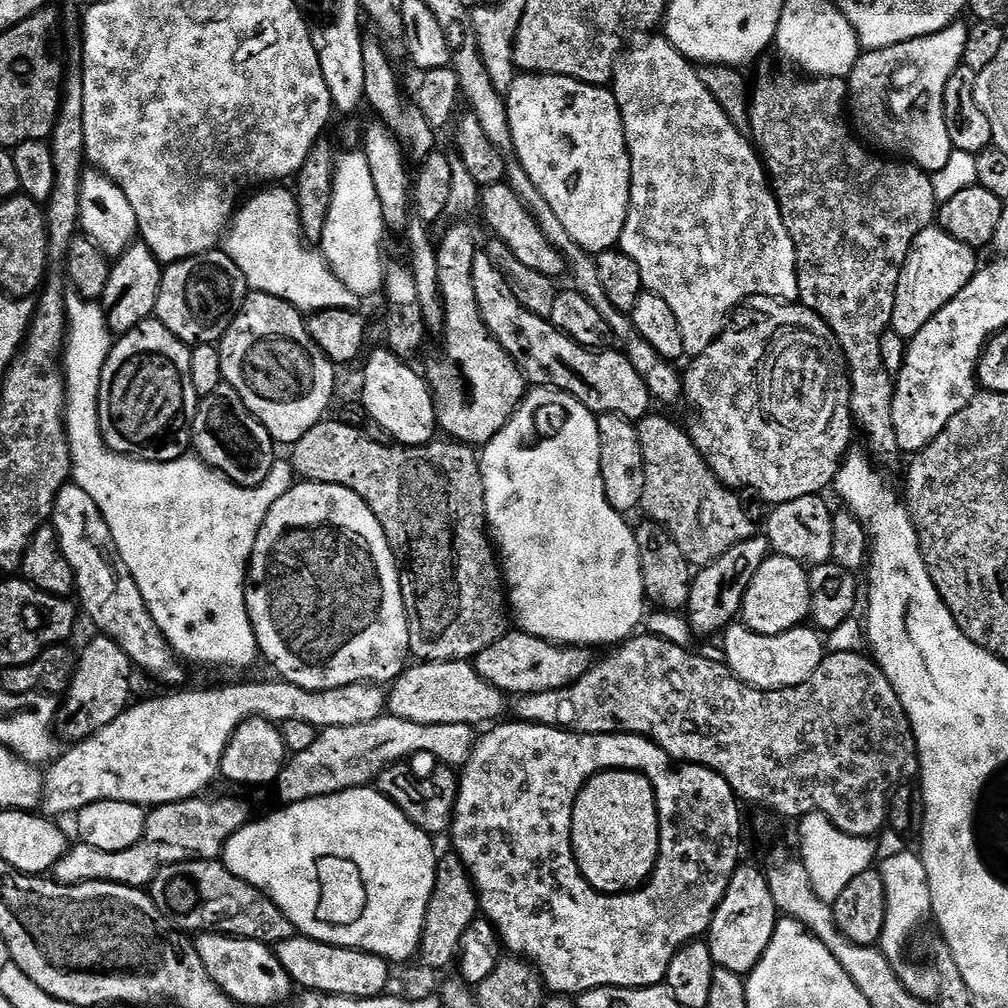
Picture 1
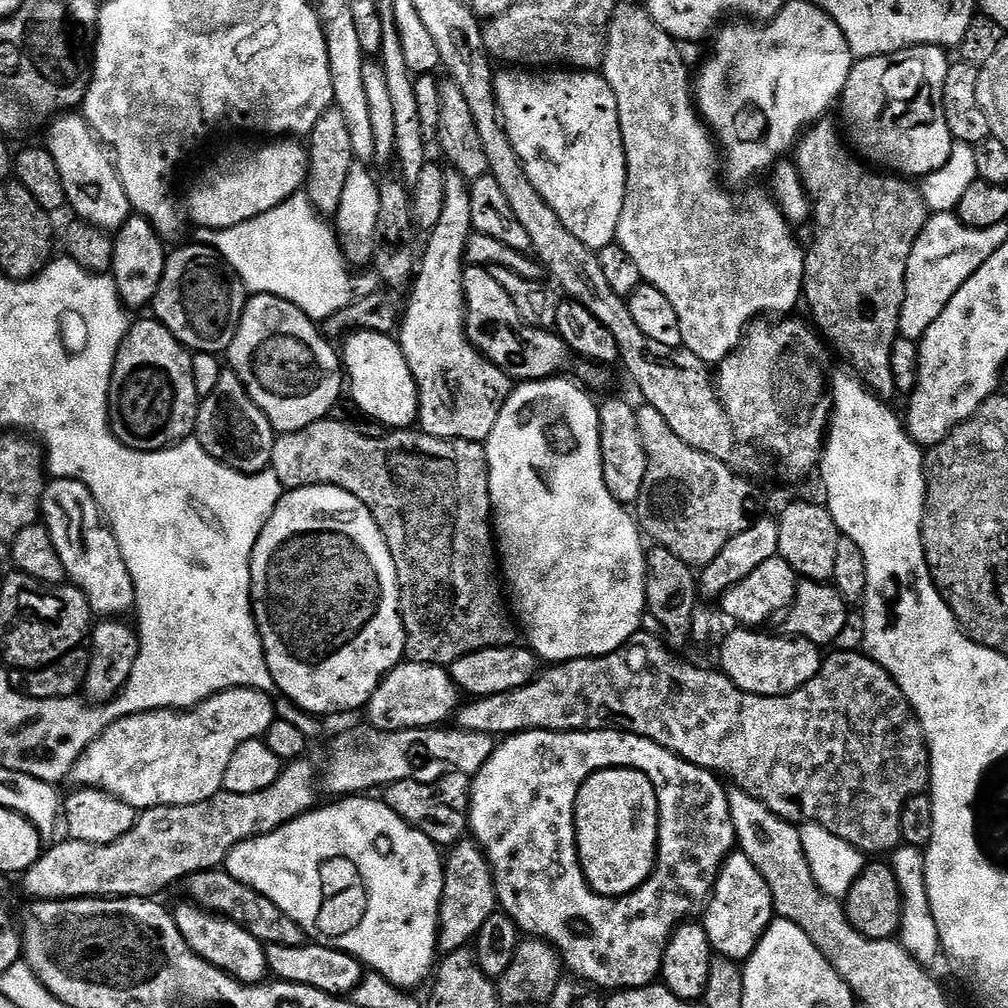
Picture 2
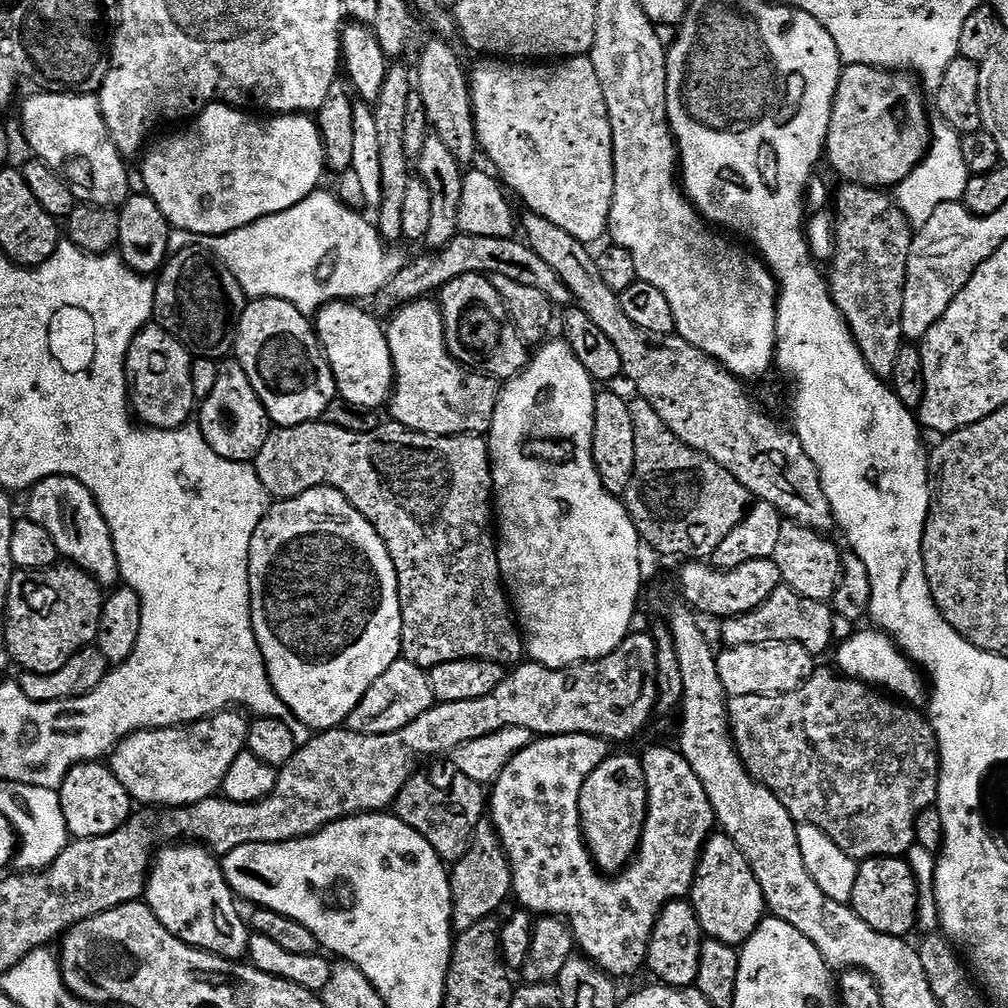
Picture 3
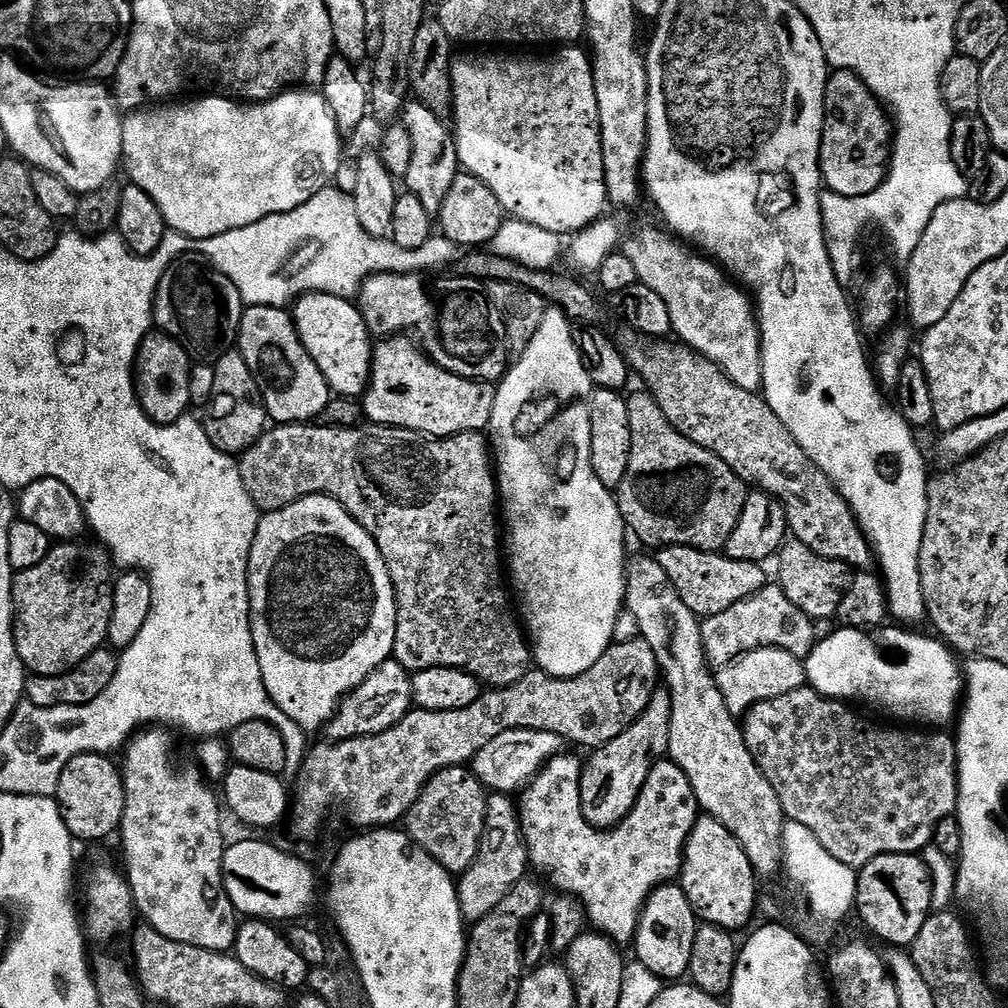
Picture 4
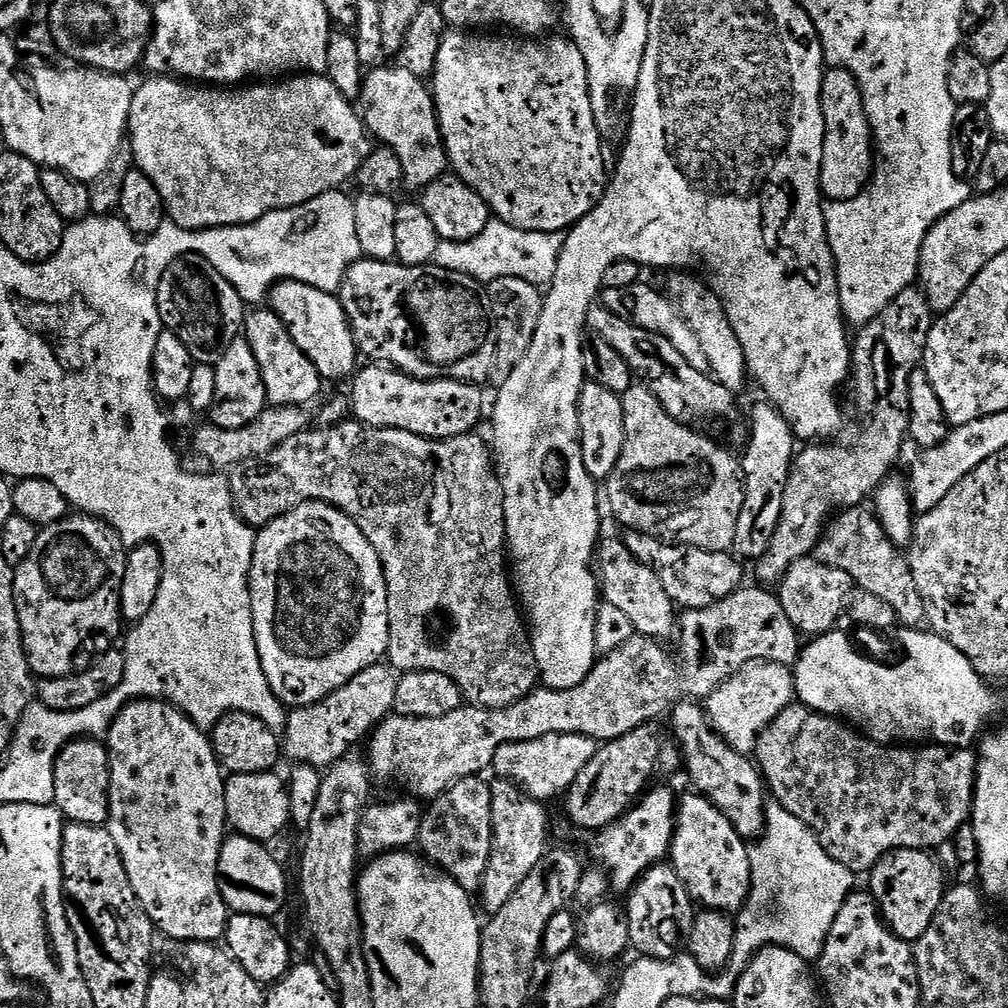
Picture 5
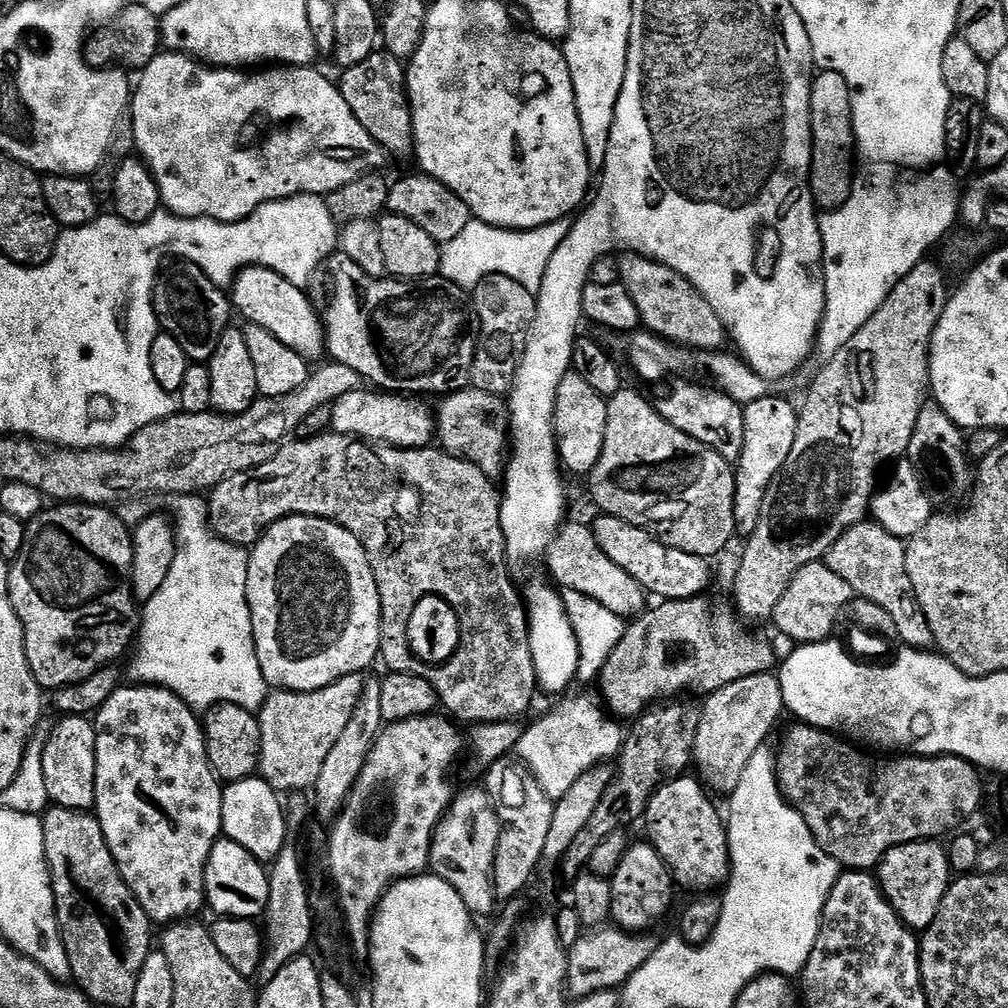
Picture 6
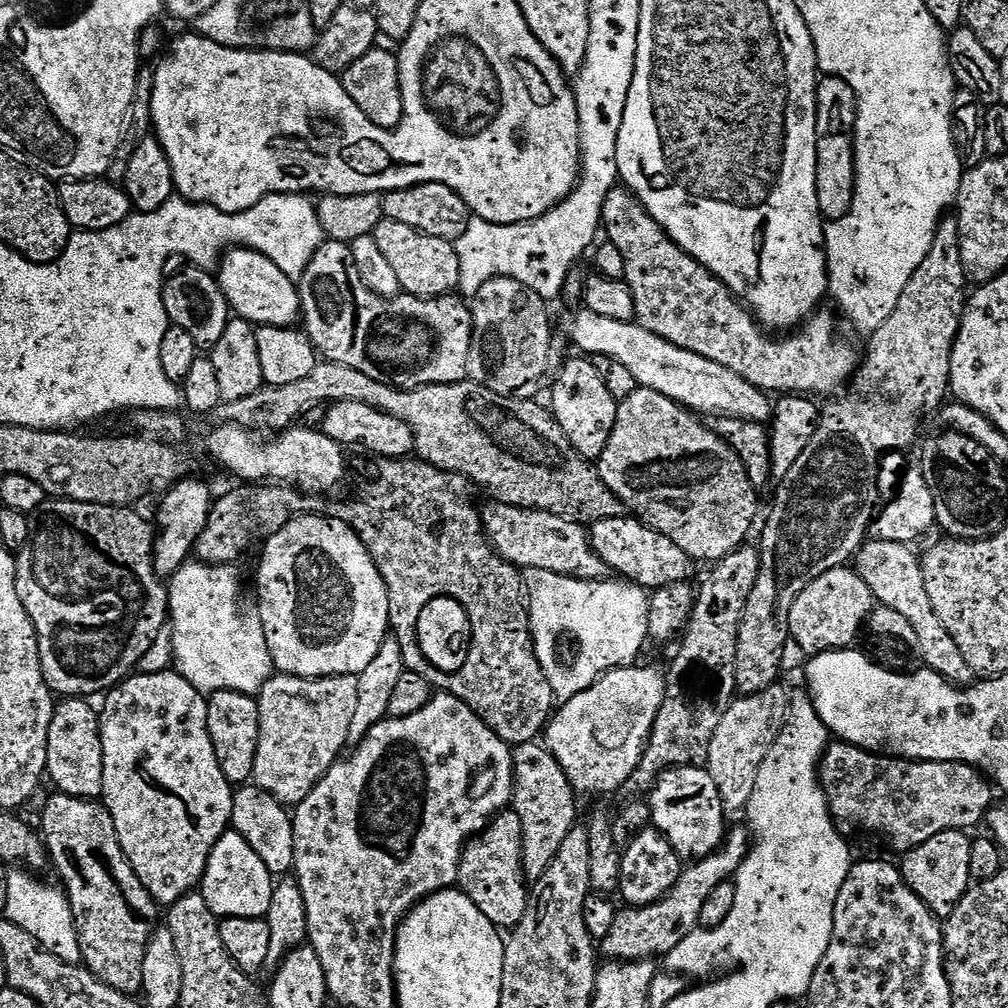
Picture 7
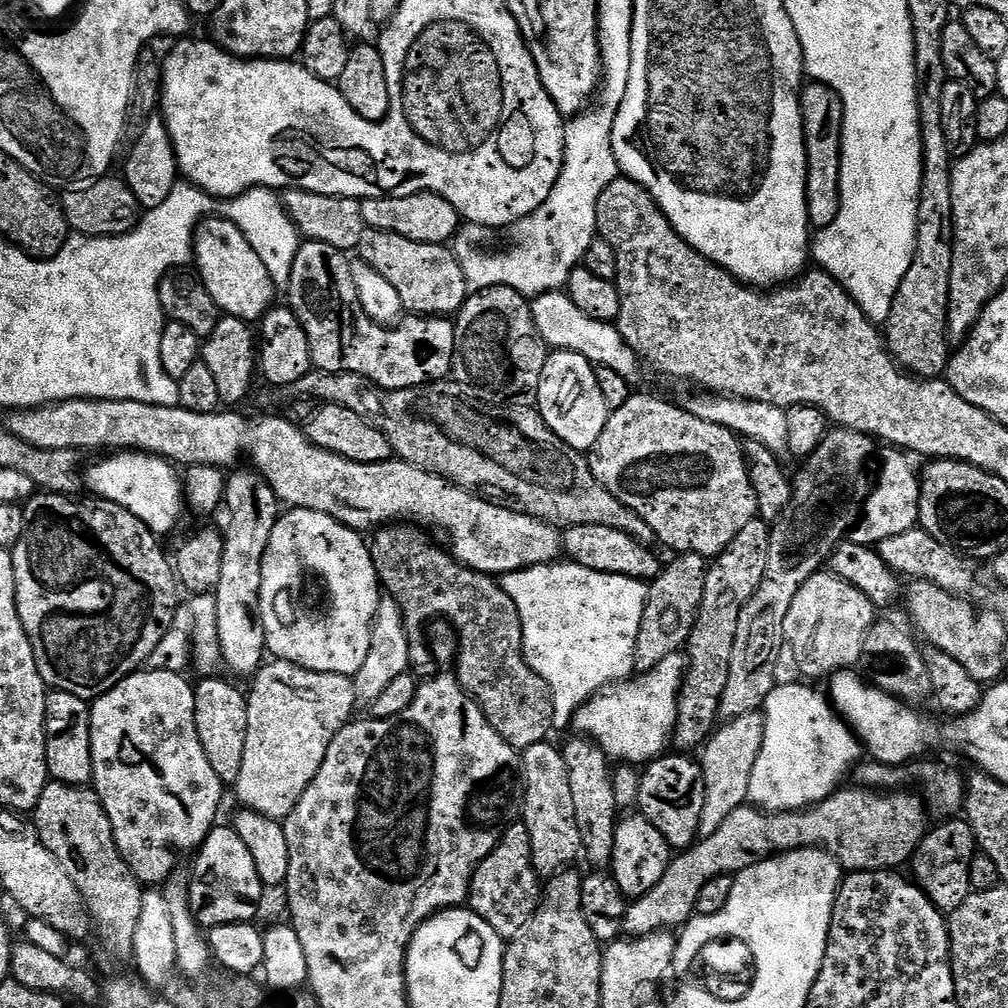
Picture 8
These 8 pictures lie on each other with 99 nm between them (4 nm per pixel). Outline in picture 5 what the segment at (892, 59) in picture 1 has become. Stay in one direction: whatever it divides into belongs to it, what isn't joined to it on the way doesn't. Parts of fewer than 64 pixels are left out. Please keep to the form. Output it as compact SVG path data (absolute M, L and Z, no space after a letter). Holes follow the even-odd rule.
M829 67L822 78L820 105L824 119L824 141L820 163L820 190L829 201L853 200L874 171L872 126L864 109L860 85L845 68Z

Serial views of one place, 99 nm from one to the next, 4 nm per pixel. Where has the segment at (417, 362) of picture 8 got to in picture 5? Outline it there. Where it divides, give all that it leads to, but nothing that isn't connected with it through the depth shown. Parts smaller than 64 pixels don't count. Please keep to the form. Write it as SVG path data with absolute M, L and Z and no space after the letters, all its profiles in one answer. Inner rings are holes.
M361 258L356 263L351 264L346 270L344 280L340 284L338 299L344 307L344 313L348 316L348 325L352 328L352 336L356 340L356 347L361 357L369 356L369 361L380 366L391 366L397 372L404 372L407 376L413 376L419 380L438 380L449 375L448 372L455 364L463 362L467 356L472 356L484 344L484 335L490 332L490 317L486 311L485 301L476 293L477 281L468 276L463 276L457 272L451 272L445 268L437 268L435 263L426 264L402 264L392 260L373 260L371 258Z

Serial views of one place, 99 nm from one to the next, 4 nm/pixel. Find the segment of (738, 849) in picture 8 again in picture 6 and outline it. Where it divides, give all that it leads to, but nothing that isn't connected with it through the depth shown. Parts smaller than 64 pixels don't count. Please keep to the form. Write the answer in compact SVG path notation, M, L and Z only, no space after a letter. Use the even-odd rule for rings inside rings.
M600 926L568 948L568 995L572 998L619 989L654 954L657 937L643 932L626 932L615 926Z

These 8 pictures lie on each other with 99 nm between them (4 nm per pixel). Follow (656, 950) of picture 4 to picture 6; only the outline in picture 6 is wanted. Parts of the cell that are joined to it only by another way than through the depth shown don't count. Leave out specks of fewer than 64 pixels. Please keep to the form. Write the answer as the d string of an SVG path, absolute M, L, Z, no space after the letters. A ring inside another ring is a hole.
M651 842L629 843L620 865L611 877L612 915L615 927L626 932L647 933L663 918L672 904L674 881L668 863L658 854Z

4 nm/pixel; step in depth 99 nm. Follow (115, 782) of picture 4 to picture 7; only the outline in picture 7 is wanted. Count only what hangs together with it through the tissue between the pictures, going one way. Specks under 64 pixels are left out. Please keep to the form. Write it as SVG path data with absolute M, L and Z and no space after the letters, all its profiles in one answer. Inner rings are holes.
M64 698L55 705L48 727L42 760L48 763L48 776L57 793L80 796L84 800L99 797L102 786L102 738L97 709L92 709L87 699ZM61 703L61 704L60 704Z

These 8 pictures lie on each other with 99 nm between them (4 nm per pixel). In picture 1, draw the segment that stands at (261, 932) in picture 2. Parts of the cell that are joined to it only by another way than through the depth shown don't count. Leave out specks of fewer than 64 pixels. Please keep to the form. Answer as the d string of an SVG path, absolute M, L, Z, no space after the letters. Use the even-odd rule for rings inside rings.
M187 860L166 866L152 880L150 895L168 919L188 934L221 932L269 946L297 935L290 918L267 894L235 876L220 860Z

